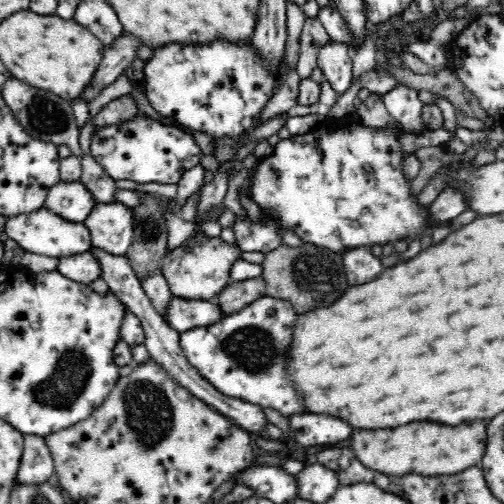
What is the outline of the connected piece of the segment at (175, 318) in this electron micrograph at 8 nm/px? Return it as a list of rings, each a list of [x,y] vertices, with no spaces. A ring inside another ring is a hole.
[[[182,297],[172,298],[166,310],[166,323],[179,333],[216,324],[222,316],[218,302],[210,300],[190,300]]]

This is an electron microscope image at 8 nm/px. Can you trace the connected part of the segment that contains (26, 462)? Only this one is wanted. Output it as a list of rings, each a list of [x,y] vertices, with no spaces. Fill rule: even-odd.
[[[23,435],[23,453],[13,483],[40,484],[54,474],[54,459],[44,437]]]

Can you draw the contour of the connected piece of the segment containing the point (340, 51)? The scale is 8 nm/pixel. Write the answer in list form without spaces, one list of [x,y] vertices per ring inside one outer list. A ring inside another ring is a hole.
[[[331,39],[318,52],[317,66],[338,95],[352,86],[352,55],[348,46]]]

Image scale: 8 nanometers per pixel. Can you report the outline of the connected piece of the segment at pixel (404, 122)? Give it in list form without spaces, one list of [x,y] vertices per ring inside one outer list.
[[[400,84],[397,87],[394,87],[391,91],[388,91],[381,96],[381,98],[383,99],[383,104],[385,104],[388,112],[401,125],[403,132],[420,133],[425,129],[424,121],[422,121],[423,103],[419,99],[419,94],[420,92],[416,89]]]

